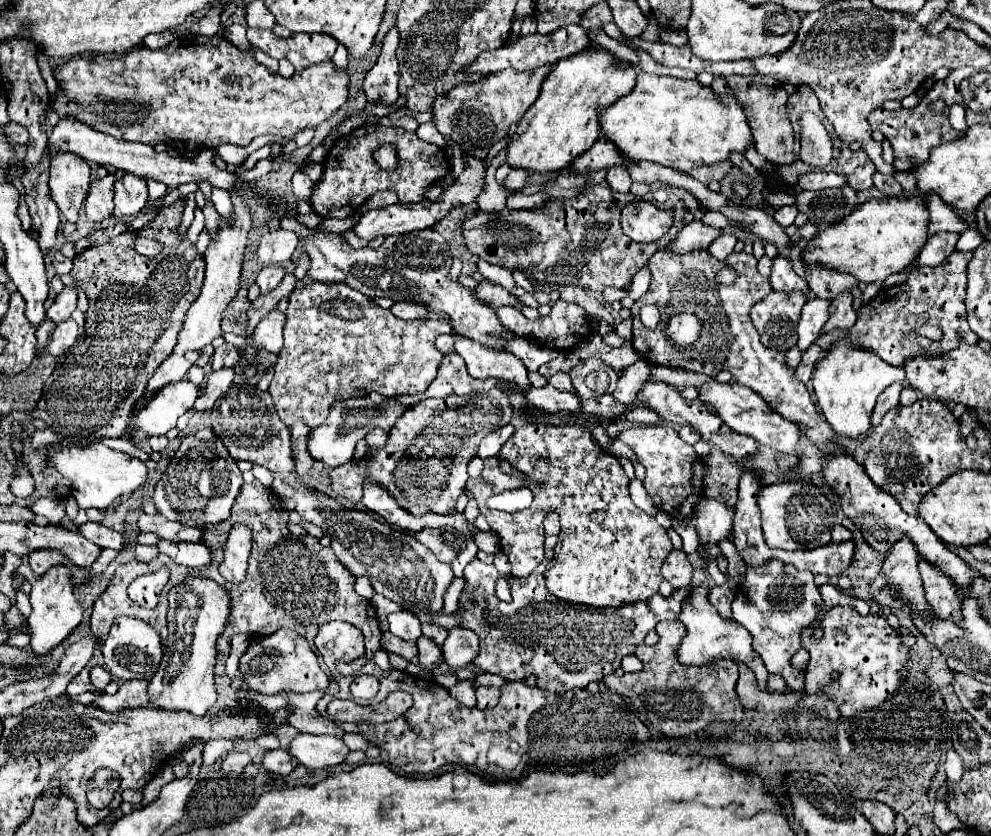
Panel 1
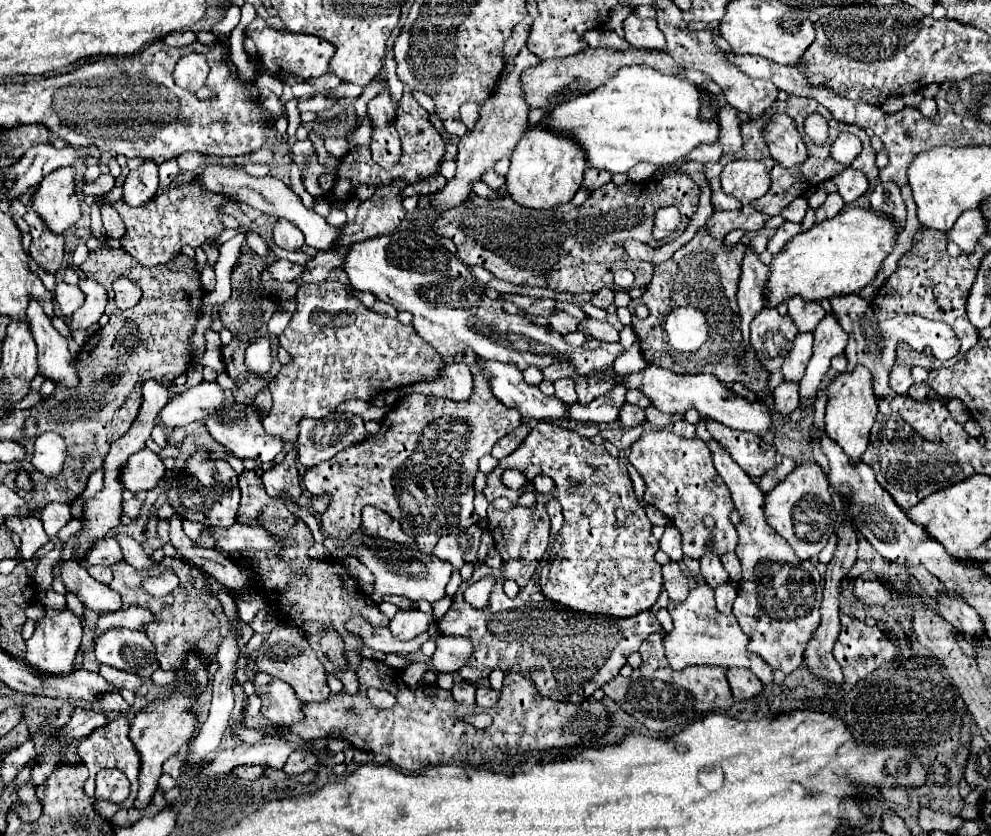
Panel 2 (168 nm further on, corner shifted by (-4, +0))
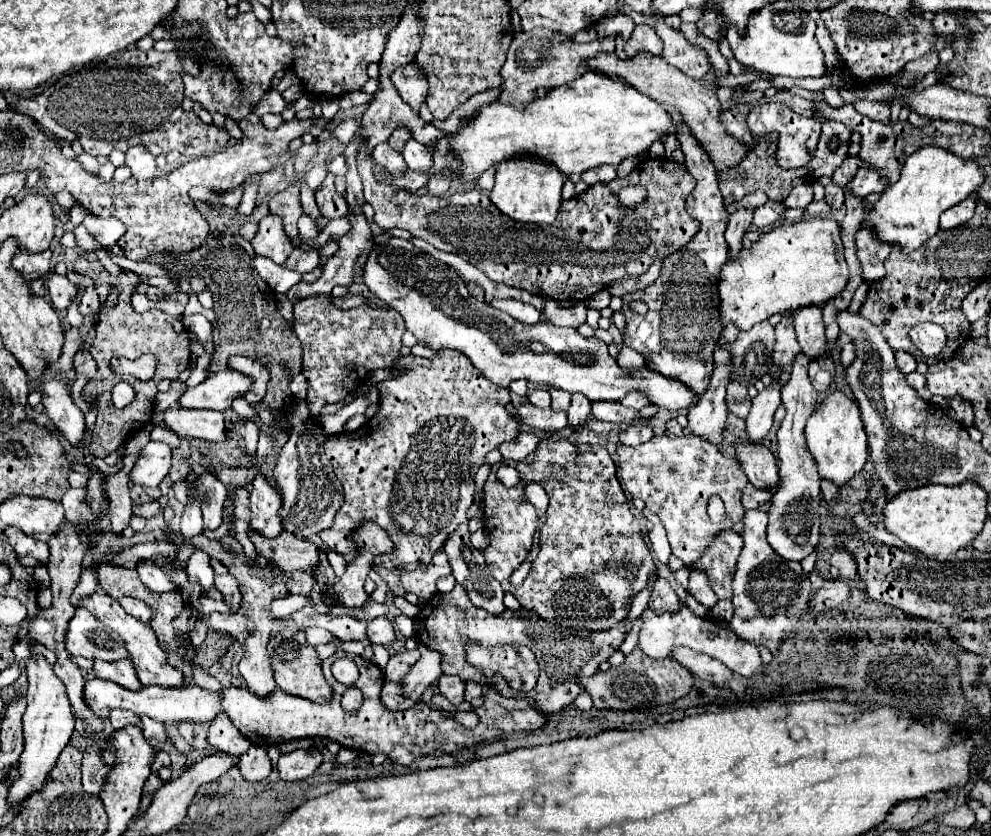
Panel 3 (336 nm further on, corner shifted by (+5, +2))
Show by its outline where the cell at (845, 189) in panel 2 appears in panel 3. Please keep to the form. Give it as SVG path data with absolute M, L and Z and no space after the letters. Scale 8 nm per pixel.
M859 168L857 174L847 182L847 192L859 198L865 198L871 192L883 192L887 188L887 182L883 182L883 176L873 168Z

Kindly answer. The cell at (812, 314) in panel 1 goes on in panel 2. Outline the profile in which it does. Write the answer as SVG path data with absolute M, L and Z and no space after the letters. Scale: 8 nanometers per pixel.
M798 334L794 340L794 348L790 350L788 358L784 360L780 372L784 382L800 382L804 376L804 368L812 354L812 342L814 334Z

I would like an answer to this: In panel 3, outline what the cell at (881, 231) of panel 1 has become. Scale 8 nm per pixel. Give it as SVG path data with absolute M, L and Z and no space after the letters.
M811 218L799 222L787 222L771 232L763 234L751 248L743 248L743 254L723 266L723 274L719 276L719 294L721 294L721 322L723 326L735 322L741 330L747 330L771 314L793 312L803 306L823 304L835 296L839 296L849 280L849 268L845 262L837 258L837 244L841 240L841 226L833 218Z

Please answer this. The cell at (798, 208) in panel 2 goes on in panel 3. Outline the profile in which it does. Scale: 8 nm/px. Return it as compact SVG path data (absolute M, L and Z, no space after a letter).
M801 184L801 186L795 186L791 190L791 194L783 200L783 206L787 206L787 208L805 208L811 200L813 200L811 184Z

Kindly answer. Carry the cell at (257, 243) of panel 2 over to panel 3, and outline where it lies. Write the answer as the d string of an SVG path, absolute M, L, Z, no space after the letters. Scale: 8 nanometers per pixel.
M251 254L251 260L253 260L253 266L255 270L259 272L259 276L271 286L271 290L275 292L287 292L293 284L301 282L301 276L283 268L283 266L277 266L273 260L265 258L265 256L259 256L259 254Z

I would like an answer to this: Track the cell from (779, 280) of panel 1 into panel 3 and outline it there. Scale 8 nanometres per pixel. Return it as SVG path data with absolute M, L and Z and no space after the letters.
M819 306L799 308L795 312L789 312L789 318L795 328L801 350L813 360L823 356L827 352L827 346L825 346L825 326L821 318L821 308Z

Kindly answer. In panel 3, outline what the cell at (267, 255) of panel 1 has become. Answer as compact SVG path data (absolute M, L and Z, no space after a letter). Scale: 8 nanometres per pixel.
M267 214L259 222L259 230L251 240L251 246L257 254L271 258L275 264L283 264L293 252L293 242L285 234L283 220L277 214Z

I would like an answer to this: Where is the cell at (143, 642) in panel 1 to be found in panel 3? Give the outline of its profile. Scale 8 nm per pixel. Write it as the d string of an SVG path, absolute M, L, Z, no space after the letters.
M77 608L75 618L67 628L67 650L73 656L83 656L91 660L101 658L105 662L129 658L127 646L121 636L83 608Z

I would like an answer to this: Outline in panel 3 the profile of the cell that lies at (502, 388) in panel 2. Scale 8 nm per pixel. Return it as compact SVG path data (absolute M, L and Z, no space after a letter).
M521 402L519 406L515 406L515 410L517 410L515 416L535 432L539 430L559 432L567 426L567 414L555 412L553 408L537 408L531 402Z

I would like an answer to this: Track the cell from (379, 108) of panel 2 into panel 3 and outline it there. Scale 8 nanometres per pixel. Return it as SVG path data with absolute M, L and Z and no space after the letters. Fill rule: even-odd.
M361 144L357 150L357 170L365 200L373 206L379 228L403 228L415 238L431 242L437 250L459 254L493 282L503 282L561 302L581 302L609 288L619 278L641 276L655 258L665 258L679 250L679 246L685 246L697 230L685 212L685 200L695 188L695 178L683 164L667 158L649 158L647 164L641 162L625 178L589 186L583 194L565 202L565 210L557 214L553 224L511 220L489 202L487 194L475 188L439 198L431 194L411 196L411 192L387 180L377 180L373 174L375 168L373 152ZM625 186L645 186L647 200L631 210L623 210L619 192Z

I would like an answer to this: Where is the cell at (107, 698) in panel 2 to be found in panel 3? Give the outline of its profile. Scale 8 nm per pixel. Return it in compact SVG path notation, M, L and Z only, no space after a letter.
M113 708L109 710L109 722L115 730L121 730L123 726L129 726L129 724L135 724L135 726L141 726L141 720L139 716L127 712L127 710L119 710L119 708Z

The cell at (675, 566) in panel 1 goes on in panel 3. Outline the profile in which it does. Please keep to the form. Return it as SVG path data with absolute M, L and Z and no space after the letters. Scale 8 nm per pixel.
M657 578L655 586L653 586L653 592L651 592L649 608L653 612L657 612L657 614L679 610L679 598L673 592L673 588L671 588L671 584L669 584L667 578Z

